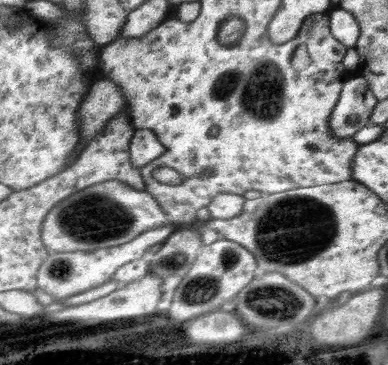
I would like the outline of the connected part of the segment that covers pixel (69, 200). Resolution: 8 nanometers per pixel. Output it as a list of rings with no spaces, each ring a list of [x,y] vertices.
[[[118,180],[102,181],[69,195],[64,201],[60,201],[60,204],[52,207],[43,221],[41,240],[51,253],[96,251],[128,243],[145,231],[167,225],[168,216],[162,211],[160,204],[156,203],[156,198],[145,189],[139,190]]]

